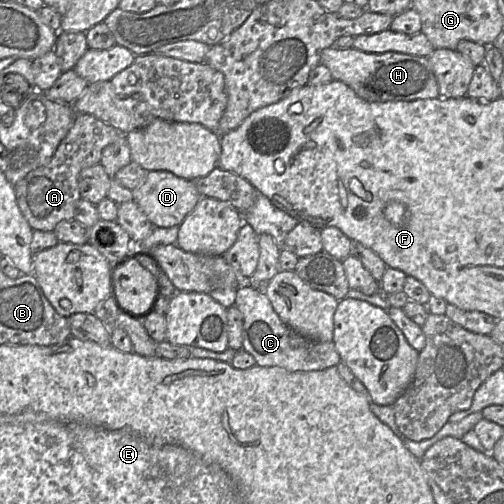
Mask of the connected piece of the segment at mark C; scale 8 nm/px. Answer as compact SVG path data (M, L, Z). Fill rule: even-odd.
M247 283L237 289L234 306L243 316L242 349L253 356L256 365L281 367L290 372L307 372L324 370L339 364L340 356L332 341L315 342L296 333L281 321L266 294L253 289Z

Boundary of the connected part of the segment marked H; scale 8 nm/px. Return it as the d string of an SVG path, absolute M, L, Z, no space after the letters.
M325 48L320 52L320 63L331 72L334 80L347 84L367 102L388 102L439 98L439 85L429 58L394 51L368 53L355 48Z

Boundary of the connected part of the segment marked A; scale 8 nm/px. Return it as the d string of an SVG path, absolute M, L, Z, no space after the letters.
M76 114L72 127L51 160L29 172L14 186L19 209L33 230L53 232L60 221L74 219L77 203L81 199L78 186L80 172L99 164L103 149L122 137L122 134L119 129L90 114Z

